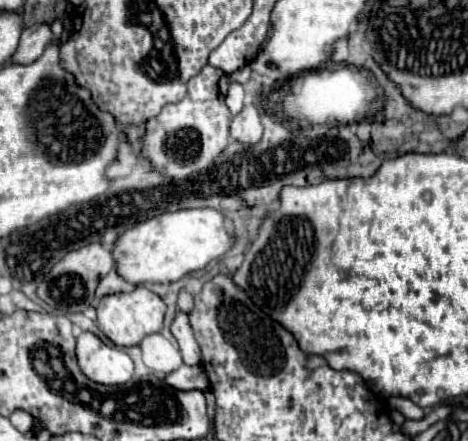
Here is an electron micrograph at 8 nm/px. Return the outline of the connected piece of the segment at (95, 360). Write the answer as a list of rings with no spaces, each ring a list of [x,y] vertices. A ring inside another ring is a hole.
[[[82,332],[76,338],[76,356],[80,370],[98,384],[120,386],[134,374],[132,358],[118,346],[106,346],[92,332]]]

